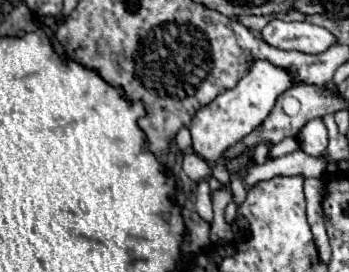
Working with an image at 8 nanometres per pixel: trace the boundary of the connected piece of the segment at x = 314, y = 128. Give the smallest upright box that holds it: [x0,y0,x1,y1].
[298,119,328,157]

